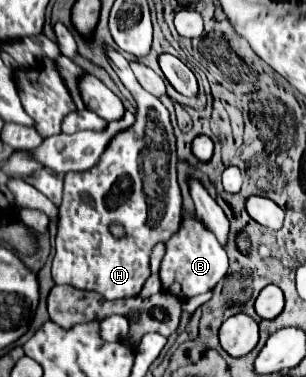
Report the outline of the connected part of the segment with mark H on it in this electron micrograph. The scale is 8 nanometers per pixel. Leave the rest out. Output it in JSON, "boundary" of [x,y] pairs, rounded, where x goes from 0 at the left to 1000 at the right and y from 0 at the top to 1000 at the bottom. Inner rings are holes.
{"boundary":[[[353,130],[353,156],[405,231],[444,268],[444,321],[431,337],[405,342],[405,353],[379,353],[379,369],[366,369],[366,385],[353,385],[340,416],[327,416],[327,438],[314,438],[314,448],[288,448],[288,459],[222,459],[222,469],[209,469],[209,528],[196,544],[183,671],[170,687],[170,740],[176,751],[222,751],[255,767],[314,772],[346,793],[405,793],[444,788],[471,745],[490,735],[497,655],[523,639],[549,639],[582,613],[595,581],[595,517],[575,480],[575,363],[549,289],[523,273],[523,263],[458,231],[405,146]],[[471,401],[484,401],[484,507],[464,448],[477,432]],[[366,592],[405,602],[405,629],[359,623]]]}

